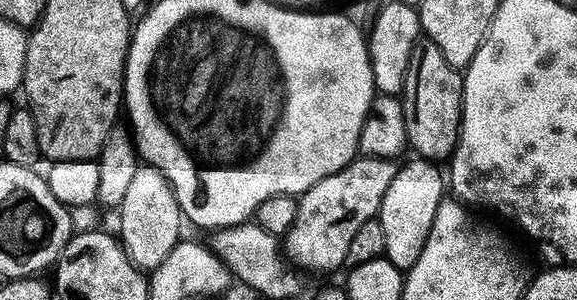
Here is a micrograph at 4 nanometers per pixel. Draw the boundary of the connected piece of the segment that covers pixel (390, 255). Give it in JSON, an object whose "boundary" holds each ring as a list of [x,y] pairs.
{"boundary":[[[413,161],[403,165],[396,180],[392,180],[392,188],[388,188],[388,196],[384,196],[380,215],[386,245],[385,259],[403,272],[411,270],[416,260],[420,260],[420,252],[424,252],[424,244],[428,244],[432,224],[436,224],[436,212],[440,212],[440,204],[448,194],[447,179],[435,163]]]}

